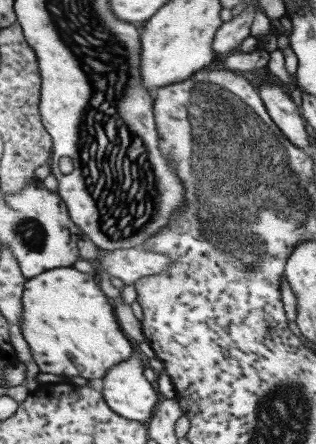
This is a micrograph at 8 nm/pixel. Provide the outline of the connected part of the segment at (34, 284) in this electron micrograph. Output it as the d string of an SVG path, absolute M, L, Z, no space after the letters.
M75 267L46 270L26 279L19 328L39 372L66 380L75 376L90 381L105 377L113 366L131 357L131 341L121 330L107 296L95 282L98 282L96 274L83 273Z

